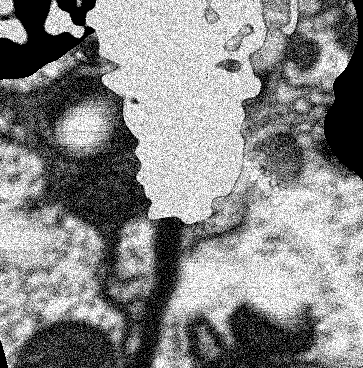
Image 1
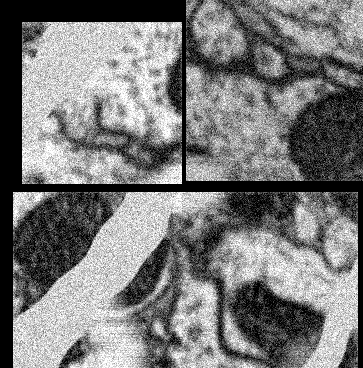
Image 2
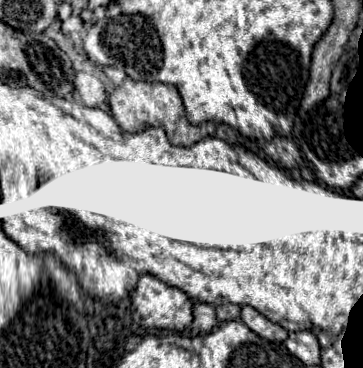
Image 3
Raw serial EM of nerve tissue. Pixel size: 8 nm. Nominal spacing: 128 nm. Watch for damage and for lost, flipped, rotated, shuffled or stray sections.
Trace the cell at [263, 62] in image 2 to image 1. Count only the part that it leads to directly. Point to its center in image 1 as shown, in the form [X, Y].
[120, 293]

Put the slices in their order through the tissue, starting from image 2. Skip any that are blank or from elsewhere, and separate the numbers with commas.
2, 3, 1

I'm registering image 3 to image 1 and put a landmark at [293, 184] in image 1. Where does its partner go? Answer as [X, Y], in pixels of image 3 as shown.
[153, 25]

